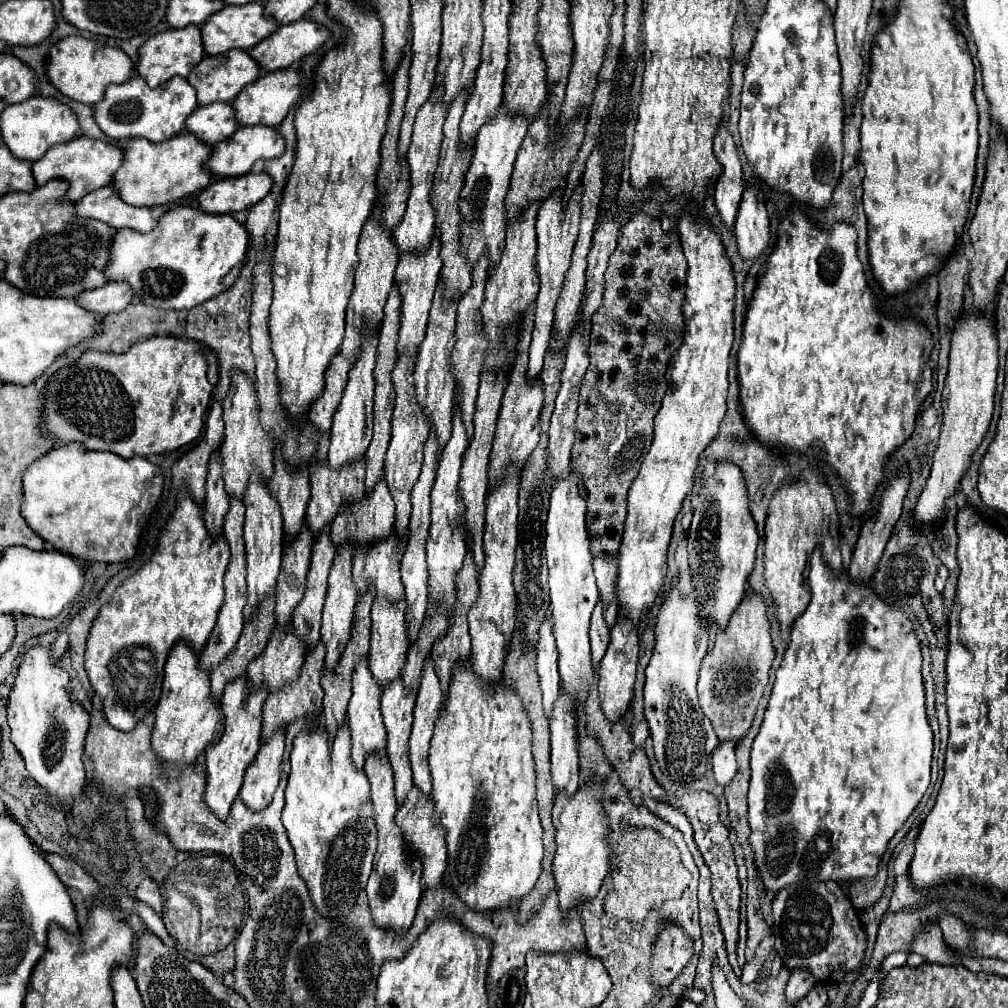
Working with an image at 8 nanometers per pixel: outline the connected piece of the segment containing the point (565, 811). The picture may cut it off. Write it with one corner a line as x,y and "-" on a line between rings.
579,787
575,797
565,797
563,793
555,797
553,807
553,825
555,825
555,843
557,853
553,859
553,875
557,883
557,895
563,915
571,909
581,909
587,901
595,899
599,893
601,881
609,871
609,847
607,847
607,819
603,815
603,807
599,805
599,789
595,787

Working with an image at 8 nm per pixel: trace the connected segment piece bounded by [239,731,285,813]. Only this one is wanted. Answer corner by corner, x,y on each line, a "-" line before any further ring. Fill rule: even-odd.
279,731
269,743
265,743
257,757
255,763
247,767
245,781
241,787
241,801
249,811
263,811
269,807
275,787
279,785
281,777
281,757
283,757
283,731

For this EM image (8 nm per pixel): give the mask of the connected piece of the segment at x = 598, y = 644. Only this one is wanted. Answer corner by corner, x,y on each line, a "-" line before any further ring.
601,601
597,603
593,617
591,617
591,649
593,649
593,665
595,671
599,671
599,663
603,661
603,655
607,651
607,641
609,641
609,629
603,619
603,607

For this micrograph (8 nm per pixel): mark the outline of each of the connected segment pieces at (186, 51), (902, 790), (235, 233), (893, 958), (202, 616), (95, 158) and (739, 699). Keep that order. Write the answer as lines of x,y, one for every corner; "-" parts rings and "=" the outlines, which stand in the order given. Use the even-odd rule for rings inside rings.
187,25
183,29
169,29
163,33
157,33
149,37
143,47
139,49
139,63
137,63
137,73
147,81
149,87
159,87
171,77
187,77
191,69
201,63
205,57
203,41
201,41
201,29
197,25
=
815,549
809,561
809,587
811,601
805,613
793,623
791,643
785,651
781,667
777,669
777,679
771,691
769,705
765,709
765,717
761,729
753,741
751,751
751,781
749,781
749,845
753,849
755,867
761,875
765,891
777,895
781,889
799,883
799,881
835,881
849,883
855,879
875,877
879,871
879,863
883,853
887,851
893,835
905,825
909,815
915,811
923,793
929,787
931,773
931,753
933,753
933,733
925,717
925,691
921,677
921,649
915,629
905,613
883,603
871,589
871,585
863,587
853,583
847,573
835,575
821,559
821,551
=
173,207
151,233
119,229
111,245
107,279
127,281
135,295
159,309
191,309
227,291
245,263
249,235
233,215
211,215
195,207
=
897,952
889,955
889,957
886,957
883,961
882,966
882,977
879,981
879,994
880,989
884,983
884,980
886,976
888,975
889,971
896,967
901,967
906,964
907,958
909,953
905,952
=
179,495
179,507
169,517
161,533
159,547
149,563
115,591
111,601
103,605
87,639
85,671
93,693
103,703
103,713
111,727
131,731
141,717
155,709
161,697
163,667
167,655
177,641
187,643
199,655
215,627
215,619
223,607
223,581
227,573
229,547
225,537
213,541
205,529
201,509
187,495
-
125,647
135,651
143,647
151,653
151,673
139,677
125,655
=
81,135
71,143
51,147
41,161
33,163
33,175
35,175
37,185
43,185
57,177
67,179
69,181
67,199
75,203
99,187
109,187
115,179
115,169
119,169
121,165
123,165
123,149
121,147
=
749,591
743,603
733,613
725,631
719,631
715,637
715,649
703,659
699,671
699,705
703,713
711,719
719,741
739,743
747,735
763,687
767,685
767,675
775,651
769,635
769,621
765,617
765,603
753,591

